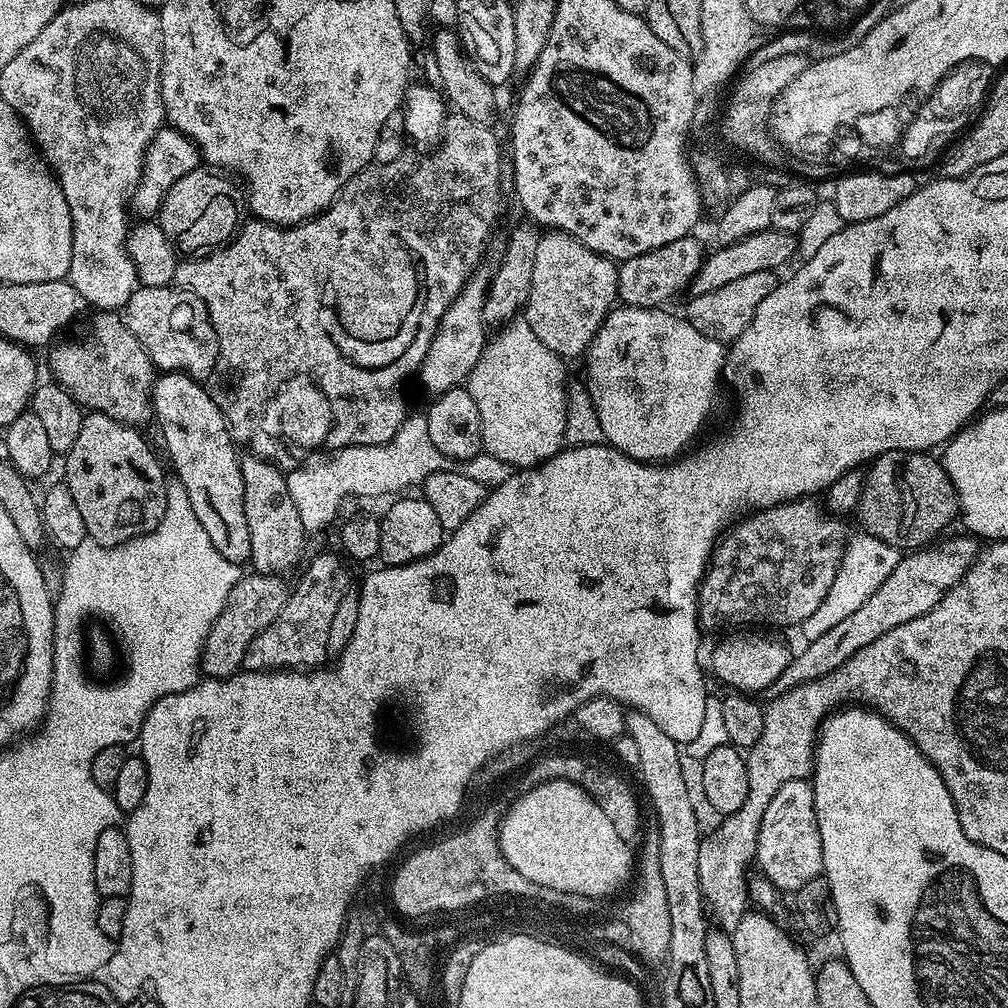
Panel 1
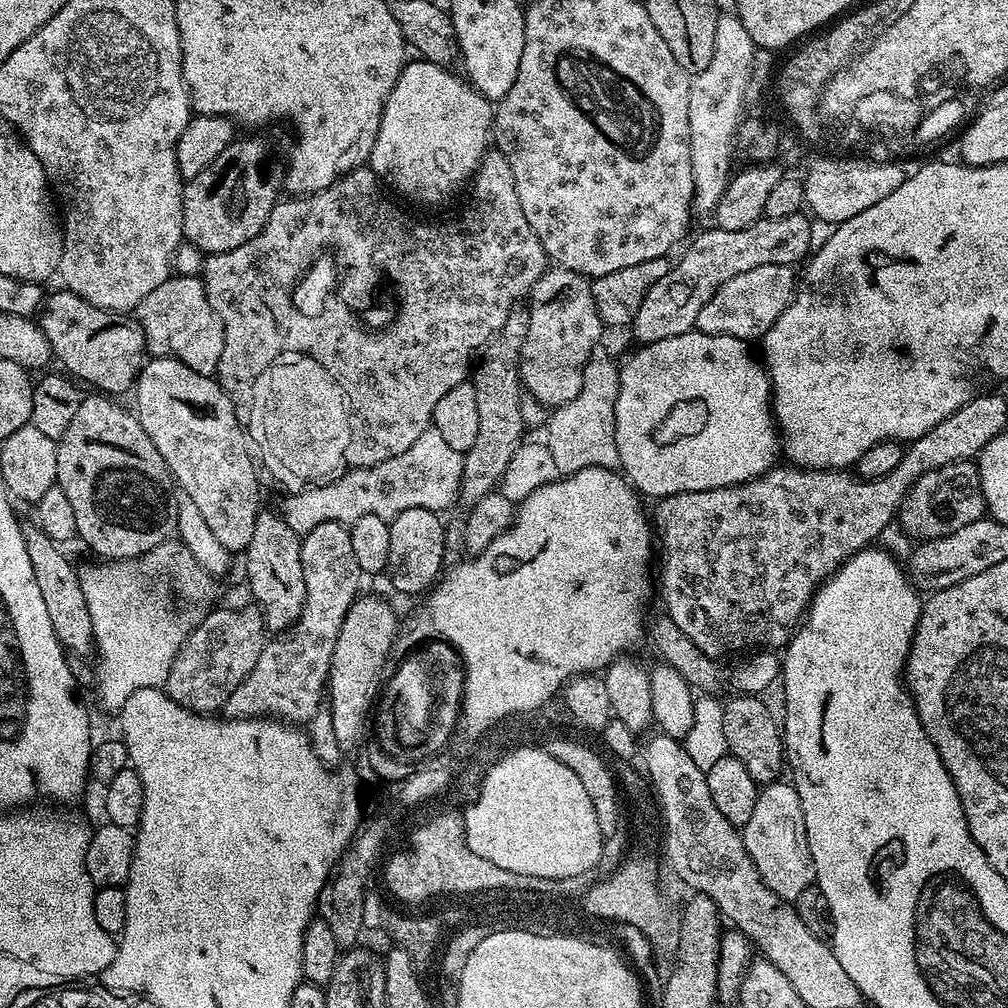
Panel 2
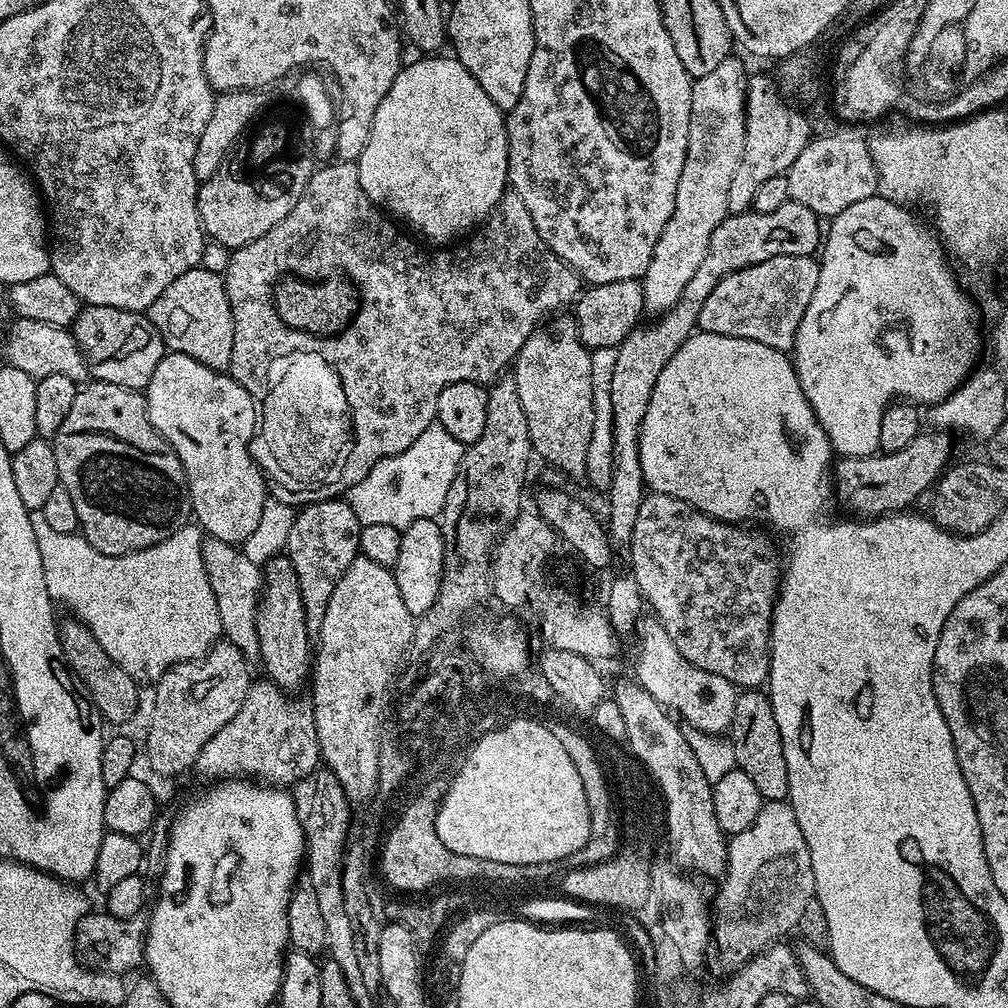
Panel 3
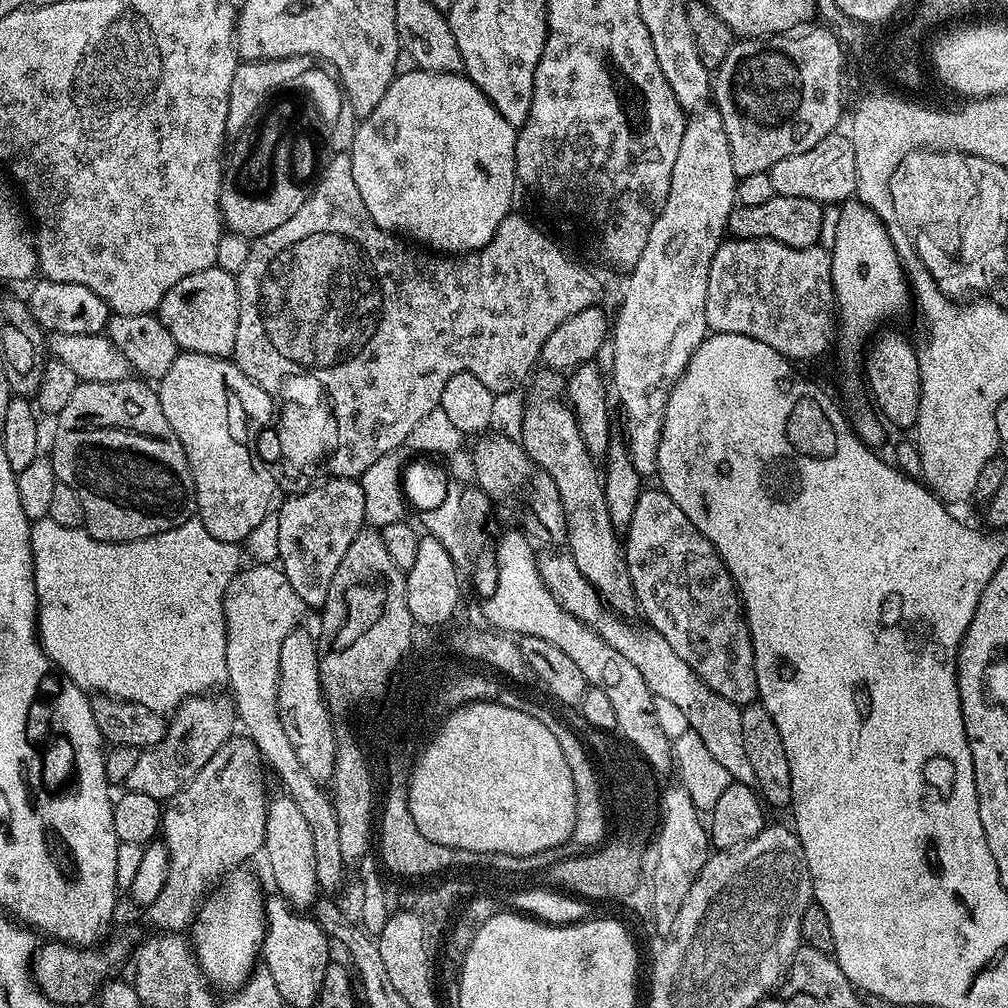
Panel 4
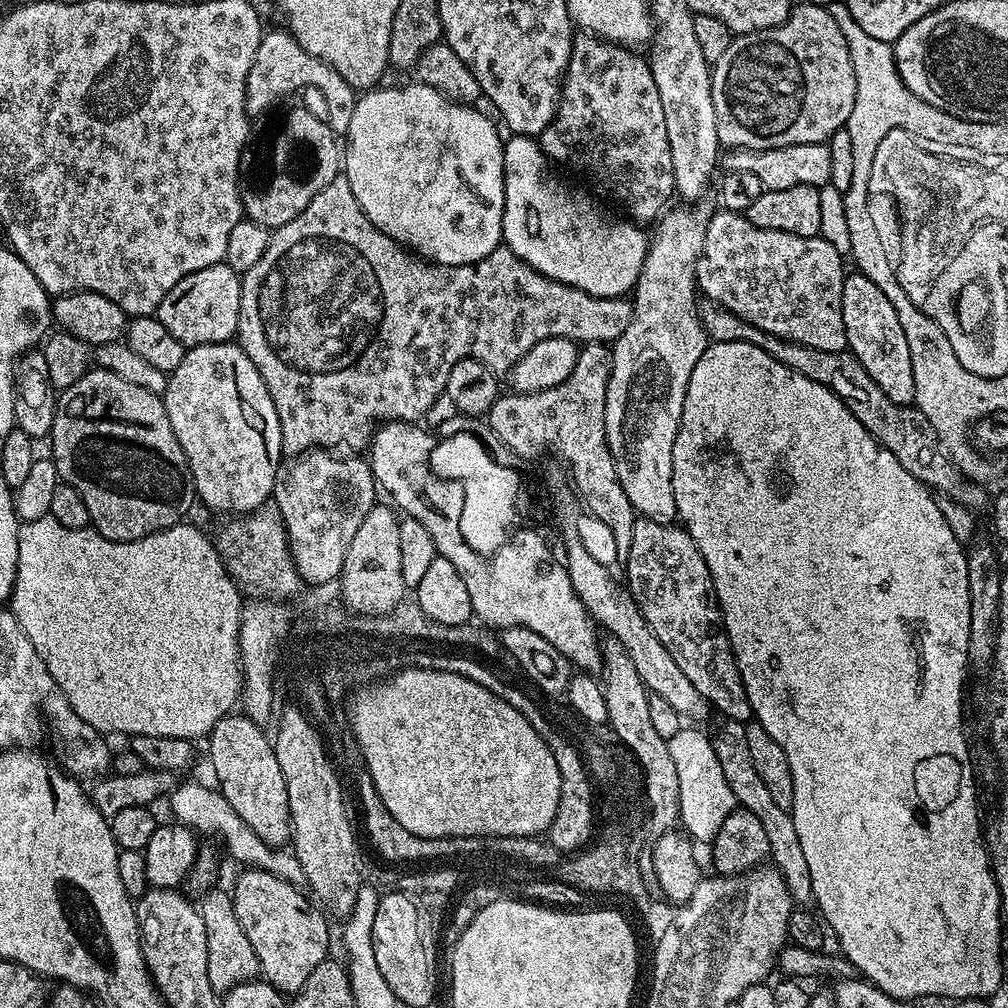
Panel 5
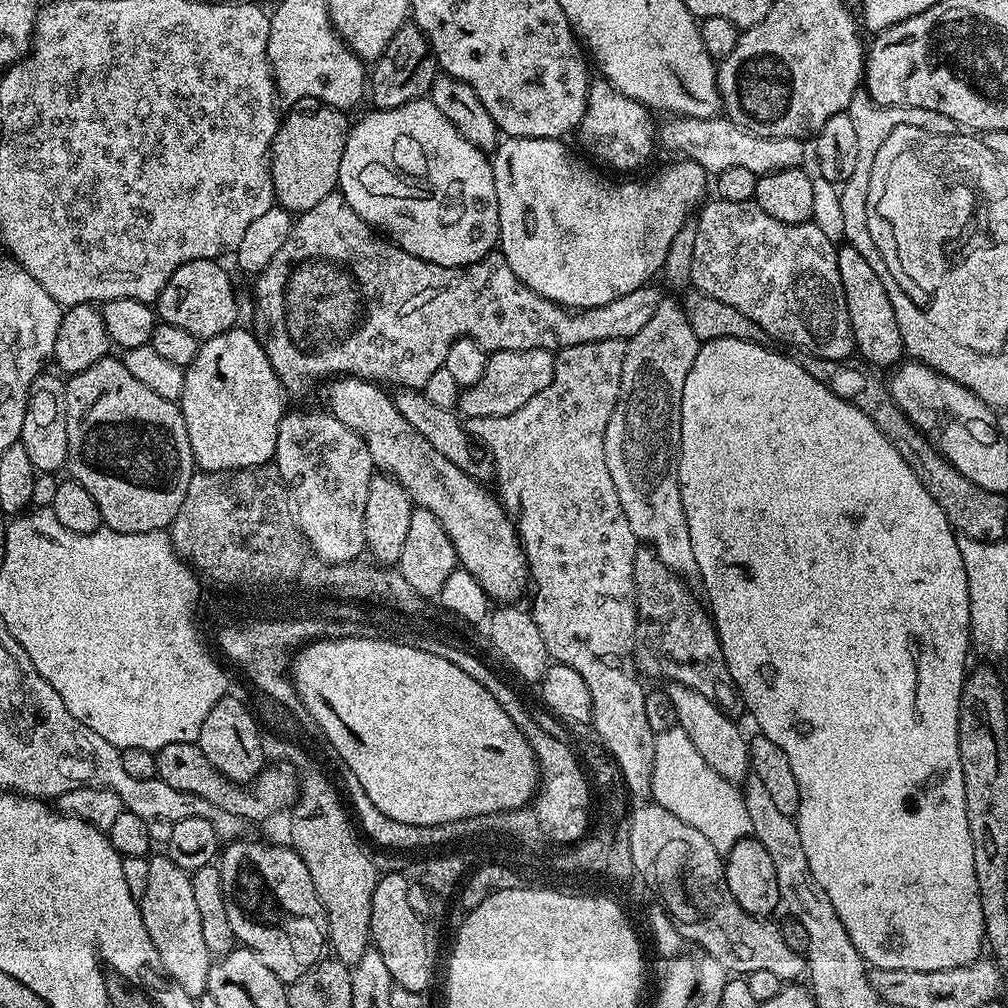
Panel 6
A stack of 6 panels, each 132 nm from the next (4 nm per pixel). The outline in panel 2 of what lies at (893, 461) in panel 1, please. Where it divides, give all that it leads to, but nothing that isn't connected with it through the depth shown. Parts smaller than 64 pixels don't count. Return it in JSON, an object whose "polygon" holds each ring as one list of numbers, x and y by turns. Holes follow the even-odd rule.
{"polygon":[[959,460,950,462,950,466,930,470,912,483,912,491,904,497,904,501,900,504,898,523,913,541,923,542,934,538,946,538,946,534,954,534,954,530,962,530,962,526,970,526,970,522,978,522,985,519,985,516,986,509,979,467,972,460]]}

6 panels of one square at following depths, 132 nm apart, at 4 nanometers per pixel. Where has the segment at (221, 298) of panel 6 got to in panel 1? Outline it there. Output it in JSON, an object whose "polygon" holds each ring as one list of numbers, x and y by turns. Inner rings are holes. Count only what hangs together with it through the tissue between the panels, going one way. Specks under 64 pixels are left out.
{"polygon":[[138,286,122,310,128,329,142,342,146,354,161,373,184,372,197,382,212,375,220,353,220,338,216,335,208,307,194,294,169,286,145,288]]}

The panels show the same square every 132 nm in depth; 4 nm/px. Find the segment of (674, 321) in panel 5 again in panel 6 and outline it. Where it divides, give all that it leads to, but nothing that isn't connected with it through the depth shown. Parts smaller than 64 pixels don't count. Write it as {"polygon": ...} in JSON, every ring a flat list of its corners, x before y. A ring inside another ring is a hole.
{"polygon":[[654,310,654,318,638,330,631,340,627,341,622,362,622,382,618,390,618,402,614,406,614,414,610,414,610,422,606,426,606,466,610,466,610,478,614,478,614,490,618,490,618,502,622,502,622,510,626,514,626,522,630,522,630,530,634,530,637,541,641,545,652,549,656,559,664,563,670,571,681,577,689,578,697,575,694,562,694,550,690,547,690,530,686,526,686,514,682,510,680,497,680,479,678,466,680,465,680,431,682,430,682,386,686,386,686,374,690,374,690,366,694,366,694,358,698,354,702,341,696,337,694,330,690,330,690,322,686,314,679,312,658,312]]}

